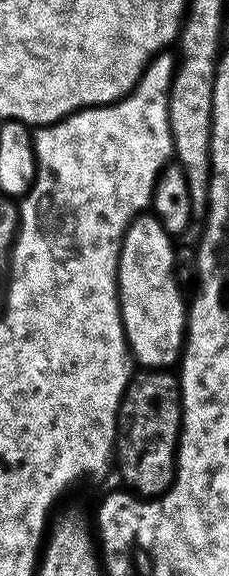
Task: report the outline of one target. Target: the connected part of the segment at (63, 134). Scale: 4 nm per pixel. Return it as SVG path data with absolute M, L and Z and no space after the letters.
M160 53L148 64L130 95L102 107L85 107L57 123L40 126L34 132L35 166L51 171L43 183L51 183L51 191L59 191L59 195L55 195L55 203L67 203L75 215L83 215L83 219L75 219L75 235L99 239L99 259L107 259L107 243L120 247L131 222L151 207L155 182L172 158L167 95L171 92L176 70L176 60L171 60L167 53Z

